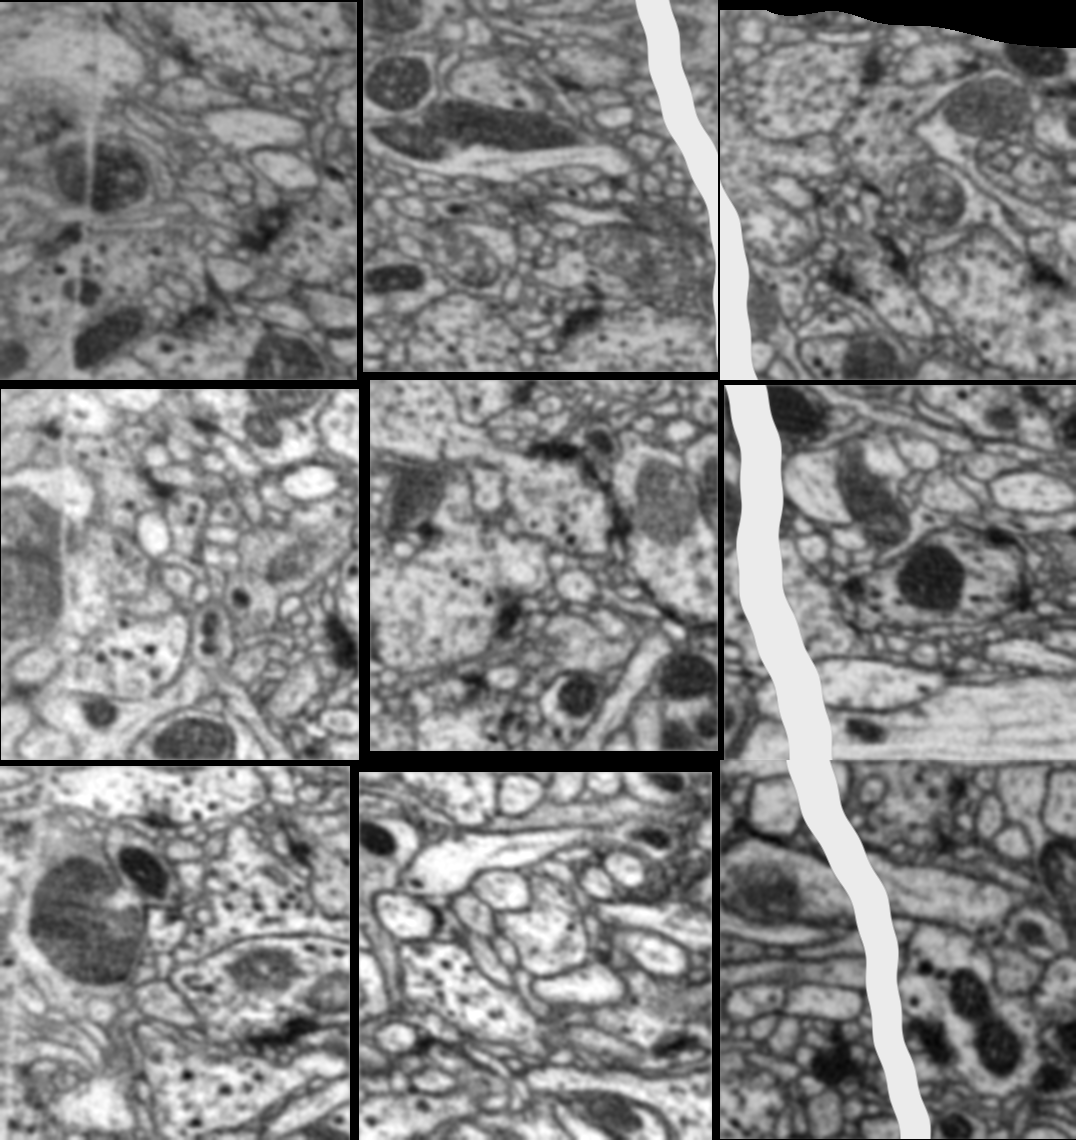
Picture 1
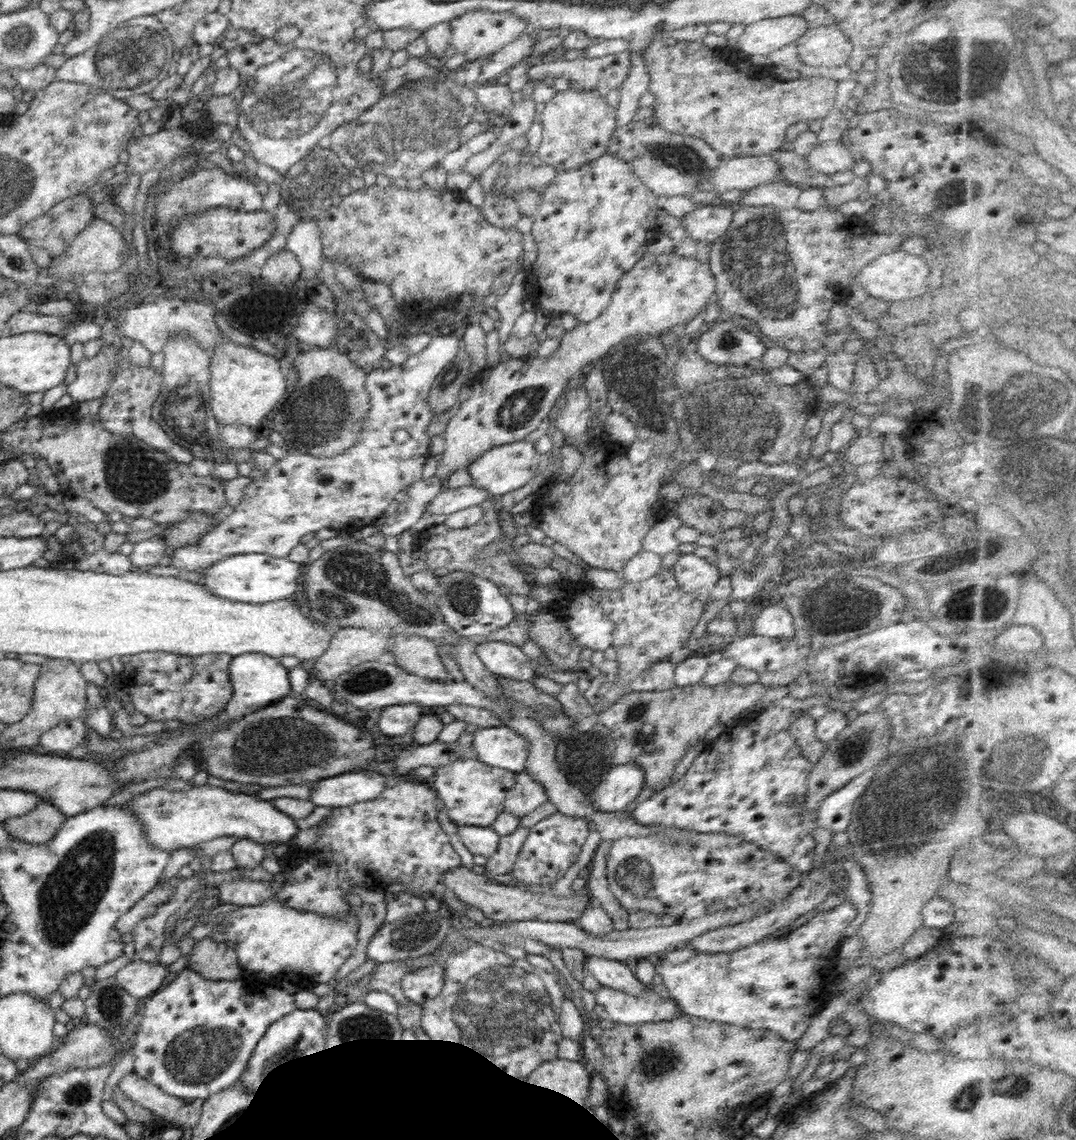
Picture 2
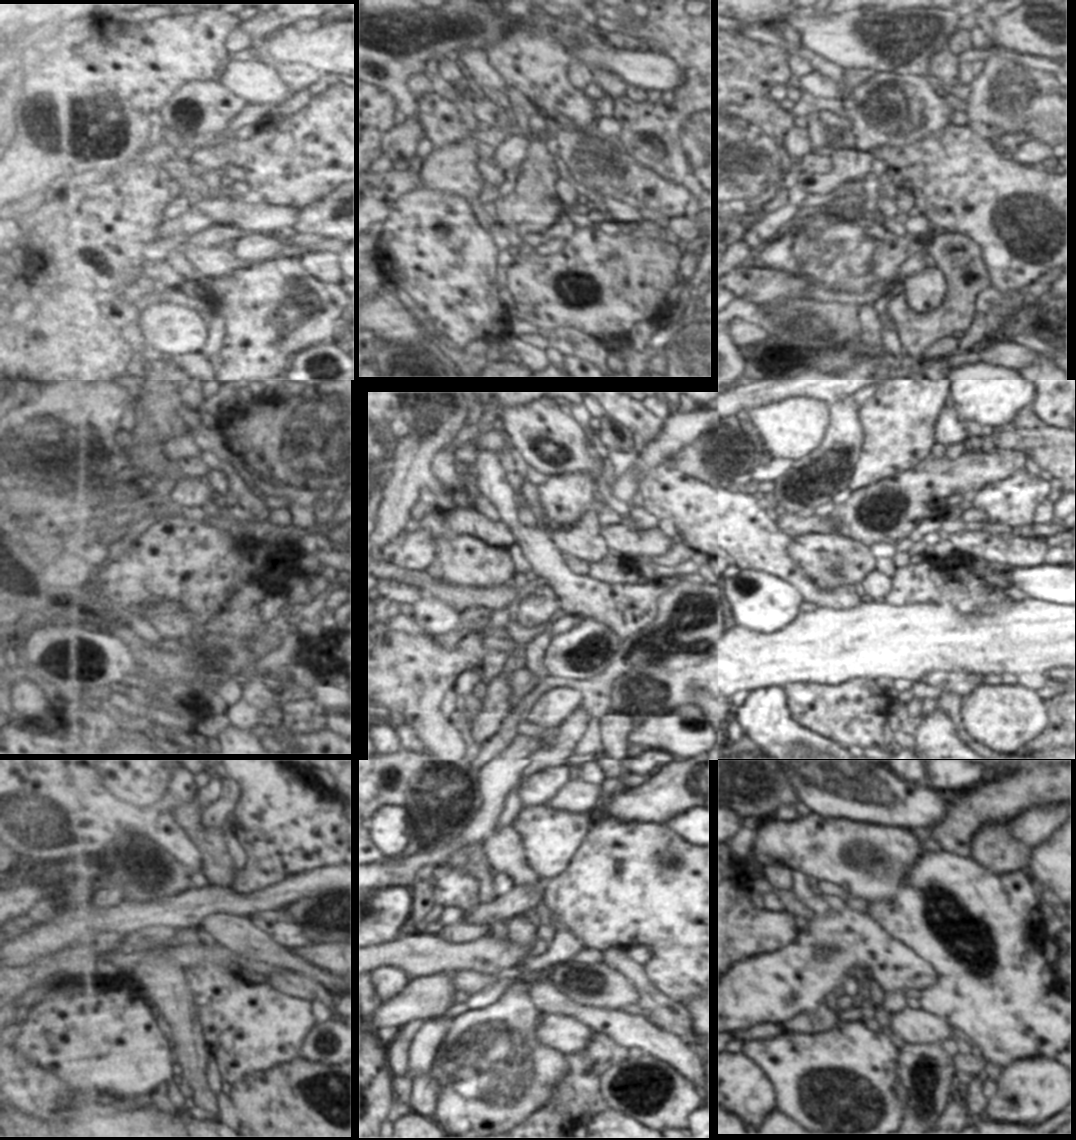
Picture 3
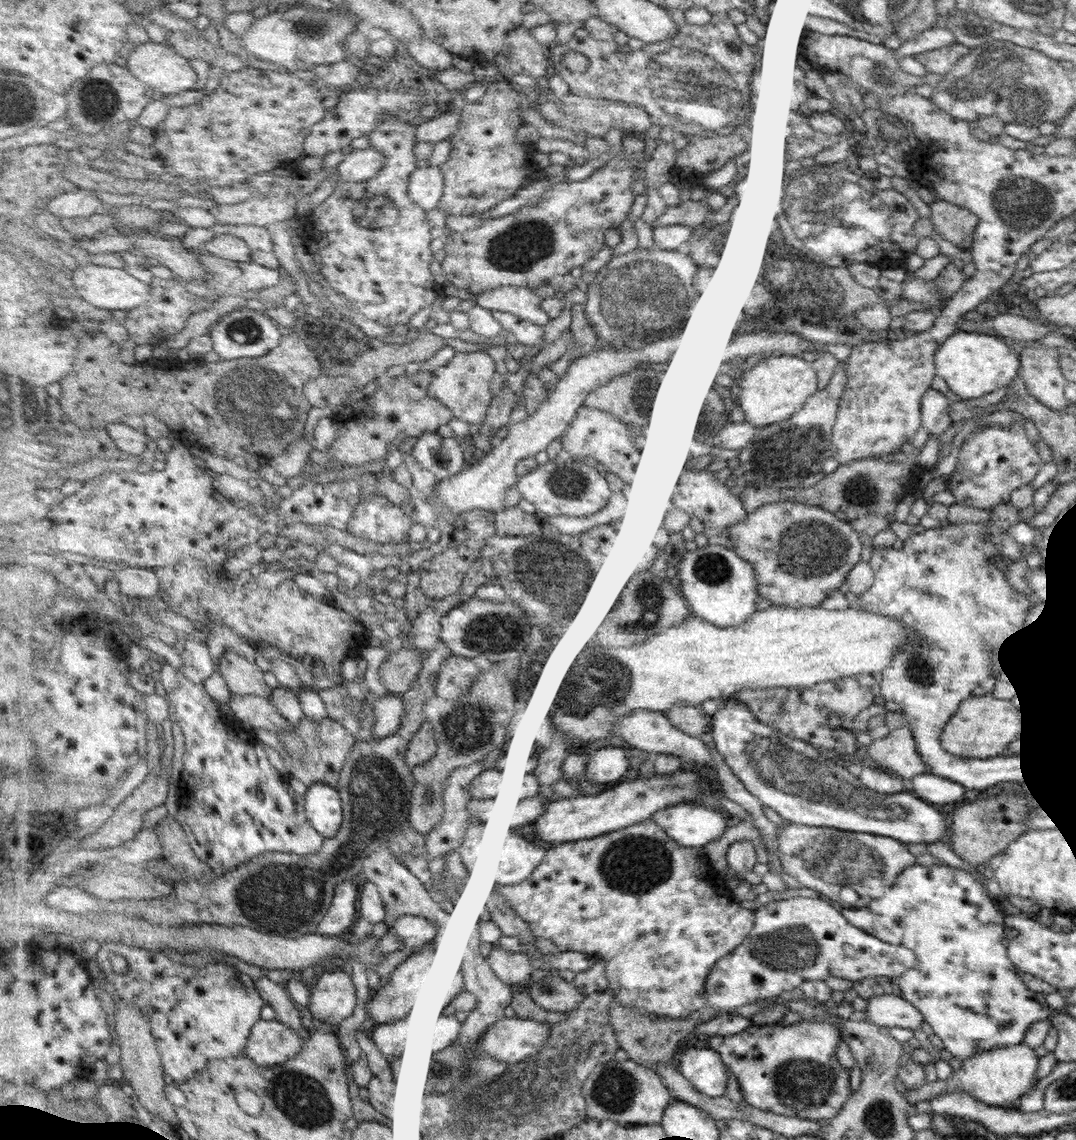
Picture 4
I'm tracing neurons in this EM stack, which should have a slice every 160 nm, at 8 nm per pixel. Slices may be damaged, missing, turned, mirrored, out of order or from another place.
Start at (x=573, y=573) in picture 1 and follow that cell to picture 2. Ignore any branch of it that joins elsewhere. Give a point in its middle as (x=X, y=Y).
(x=446, y=502)

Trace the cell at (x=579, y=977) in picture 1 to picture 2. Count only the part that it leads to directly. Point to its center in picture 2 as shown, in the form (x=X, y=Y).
(x=481, y=840)

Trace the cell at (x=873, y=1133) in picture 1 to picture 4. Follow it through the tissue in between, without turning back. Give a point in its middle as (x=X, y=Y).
(x=886, y=1010)

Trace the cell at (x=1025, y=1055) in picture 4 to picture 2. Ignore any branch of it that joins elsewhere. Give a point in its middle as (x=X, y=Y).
(x=21, y=1028)

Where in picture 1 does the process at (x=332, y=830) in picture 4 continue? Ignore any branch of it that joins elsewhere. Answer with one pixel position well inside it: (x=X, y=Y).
(x=410, y=920)

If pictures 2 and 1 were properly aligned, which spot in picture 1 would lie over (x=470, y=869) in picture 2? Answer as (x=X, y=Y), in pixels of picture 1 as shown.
(x=549, y=1027)

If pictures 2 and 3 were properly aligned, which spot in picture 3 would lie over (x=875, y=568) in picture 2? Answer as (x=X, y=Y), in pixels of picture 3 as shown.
(x=177, y=620)

